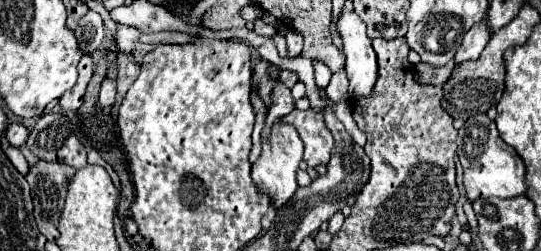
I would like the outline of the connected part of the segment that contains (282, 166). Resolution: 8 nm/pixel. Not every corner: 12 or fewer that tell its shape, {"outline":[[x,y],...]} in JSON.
{"outline":[[275,121],[253,181],[275,207],[297,189],[303,161],[297,129]]}

